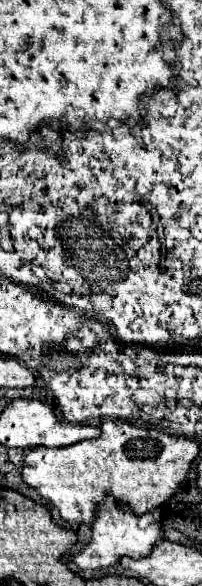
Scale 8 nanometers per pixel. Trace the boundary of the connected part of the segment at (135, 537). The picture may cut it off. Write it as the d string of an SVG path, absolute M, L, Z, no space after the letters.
M100 508L96 520L92 522L92 540L90 544L70 560L82 568L82 570L96 570L96 568L108 568L120 562L122 556L138 558L138 556L150 556L152 548L162 540L162 526L152 522L148 526L140 526L138 516L128 510L120 508Z

